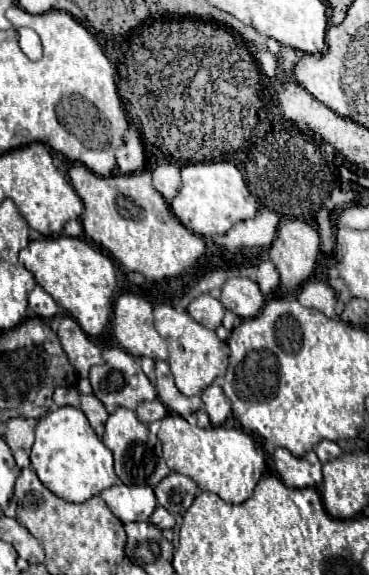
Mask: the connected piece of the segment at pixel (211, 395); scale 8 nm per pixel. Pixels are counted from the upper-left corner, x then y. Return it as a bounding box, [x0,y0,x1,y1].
[202,383,230,425]

